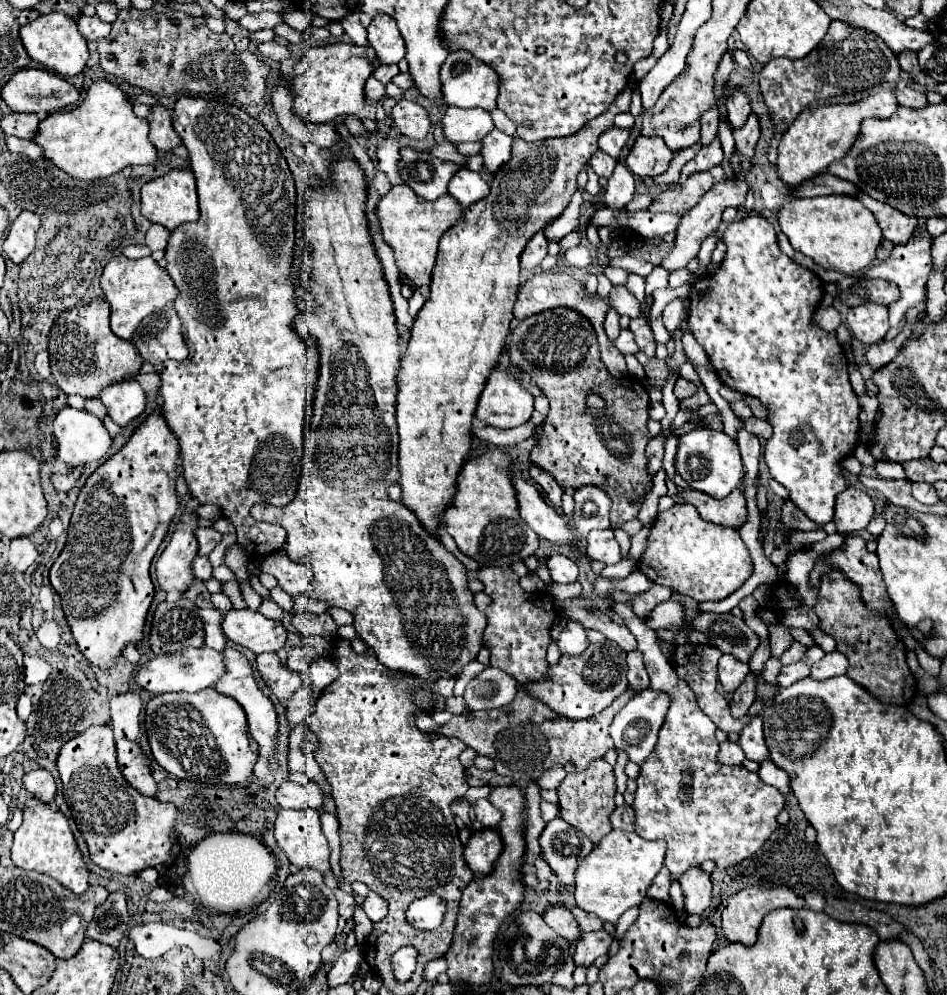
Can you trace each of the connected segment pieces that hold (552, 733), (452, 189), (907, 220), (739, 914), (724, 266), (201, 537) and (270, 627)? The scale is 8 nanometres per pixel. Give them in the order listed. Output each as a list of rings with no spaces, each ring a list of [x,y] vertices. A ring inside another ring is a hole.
[[[518,687],[518,693],[510,705],[456,715],[452,721],[440,727],[440,733],[446,737],[458,737],[478,755],[490,757],[496,763],[494,771],[498,775],[510,777],[512,783],[522,783],[524,779],[540,777],[556,763],[564,765],[568,773],[578,773],[588,769],[594,759],[602,759],[608,749],[614,749],[614,741],[608,729],[614,721],[614,715],[634,695],[634,689],[626,689],[602,713],[582,721],[572,721],[552,711],[544,701],[538,701],[538,697],[534,697],[528,689]]]
[[[460,169],[452,177],[452,181],[448,185],[448,193],[456,201],[460,201],[462,207],[470,207],[490,195],[490,185],[482,179],[480,173],[470,171],[470,169]]]
[[[860,193],[858,199],[874,213],[884,239],[892,241],[894,245],[904,245],[916,231],[918,231],[918,217],[910,217],[900,213],[898,209],[874,201],[872,197],[866,197],[866,193]]]
[[[782,887],[778,889],[742,889],[736,895],[732,895],[728,899],[726,909],[722,911],[722,931],[724,937],[730,943],[742,943],[742,945],[754,945],[756,943],[756,935],[758,935],[758,927],[764,919],[766,913],[770,913],[776,907],[792,907],[792,909],[800,909],[806,907],[806,901]]]
[[[746,217],[746,219],[736,219],[732,221],[726,231],[722,233],[722,241],[726,243],[726,255],[720,263],[720,267],[710,273],[710,275],[702,275],[694,281],[692,289],[690,289],[690,315],[688,315],[688,327],[692,331],[692,335],[696,337],[696,341],[704,347],[710,363],[714,365],[714,371],[718,375],[718,379],[742,393],[742,395],[752,395],[756,399],[760,399],[764,403],[764,407],[768,409],[768,423],[772,425],[772,437],[766,441],[764,445],[764,461],[772,473],[772,477],[784,485],[788,491],[790,491],[790,501],[804,513],[808,515],[814,523],[818,525],[824,525],[832,519],[834,515],[834,501],[836,501],[836,495],[842,493],[844,489],[850,487],[846,475],[844,475],[844,467],[842,467],[842,461],[850,455],[854,455],[854,449],[856,449],[856,443],[858,443],[858,433],[860,433],[860,413],[862,413],[862,407],[860,407],[860,399],[858,395],[854,393],[852,385],[850,385],[850,377],[848,377],[848,359],[846,359],[846,353],[842,349],[842,345],[838,343],[838,337],[836,333],[828,333],[824,329],[820,329],[814,321],[814,313],[816,309],[820,307],[822,303],[822,297],[824,297],[824,283],[822,279],[818,279],[810,269],[794,263],[790,257],[786,257],[780,249],[778,249],[778,243],[776,243],[776,231],[772,227],[772,223],[764,217]]]
[[[196,529],[196,539],[198,539],[198,553],[200,555],[210,555],[212,549],[222,541],[222,533],[216,529]]]
[[[230,609],[224,615],[222,631],[228,639],[252,649],[256,655],[278,651],[286,641],[286,629],[280,621],[268,619],[250,609]]]

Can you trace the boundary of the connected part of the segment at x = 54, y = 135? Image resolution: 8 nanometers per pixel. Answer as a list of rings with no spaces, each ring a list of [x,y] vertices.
[[[94,81],[80,105],[40,121],[34,141],[42,145],[46,159],[74,179],[110,177],[128,165],[154,165],[158,161],[158,151],[148,141],[148,121],[134,115],[130,97],[110,81]]]

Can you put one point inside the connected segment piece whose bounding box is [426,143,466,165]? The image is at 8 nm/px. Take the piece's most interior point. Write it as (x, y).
(447, 151)

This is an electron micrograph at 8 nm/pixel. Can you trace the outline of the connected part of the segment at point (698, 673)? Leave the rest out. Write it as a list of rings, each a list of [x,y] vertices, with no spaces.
[[[686,643],[686,645],[678,645],[672,653],[672,663],[676,667],[676,673],[680,679],[684,679],[690,689],[696,693],[696,699],[698,699],[698,705],[700,709],[716,723],[716,727],[720,727],[722,731],[726,733],[740,733],[754,717],[758,717],[762,713],[762,709],[766,707],[764,701],[756,701],[746,715],[742,715],[740,719],[732,717],[732,711],[730,711],[730,701],[724,699],[724,695],[720,695],[716,691],[716,685],[718,685],[717,665],[718,659],[720,659],[720,651],[716,647],[710,647],[710,645],[692,645],[692,643]]]

